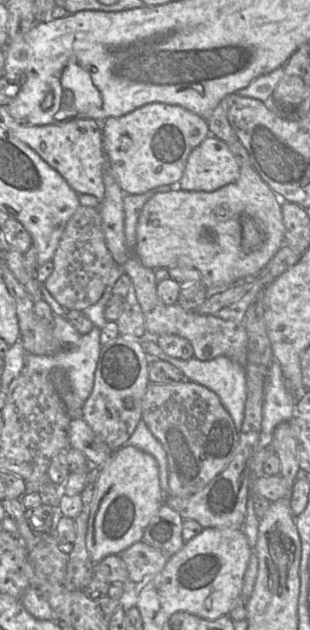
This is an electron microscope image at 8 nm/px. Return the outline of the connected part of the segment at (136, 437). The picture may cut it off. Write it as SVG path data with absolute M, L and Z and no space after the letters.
M140 420L136 429L129 437L127 443L128 445L132 445L137 447L150 455L152 455L157 463L159 468L159 480L160 480L160 488L163 494L166 496L169 495L169 483L168 483L168 461L167 454L159 442L159 440L152 434L150 429L147 427L143 420Z

